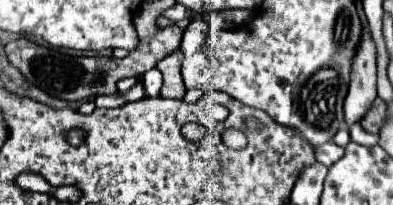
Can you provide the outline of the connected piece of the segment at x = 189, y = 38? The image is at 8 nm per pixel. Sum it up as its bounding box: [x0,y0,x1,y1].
[179,21,207,55]

